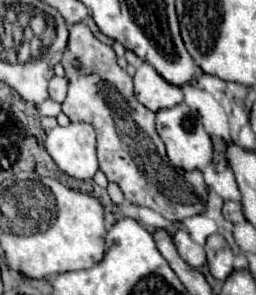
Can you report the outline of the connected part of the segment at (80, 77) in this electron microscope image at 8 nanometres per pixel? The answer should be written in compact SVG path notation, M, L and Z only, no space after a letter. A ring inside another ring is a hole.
M76 23L70 29L62 65L68 79L68 97L62 111L72 123L90 123L94 127L98 163L108 181L118 183L130 203L150 207L168 221L182 221L202 213L208 195L202 173L178 171L168 165L164 143L154 129L154 113L136 101L132 77L118 67L114 49L98 41L84 23ZM108 97L118 97L116 101L122 107L114 107Z

